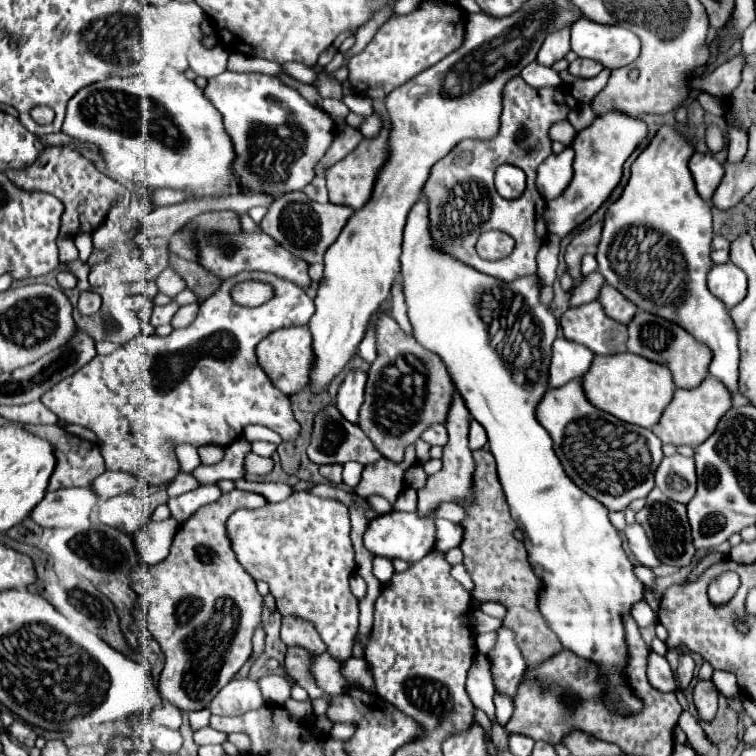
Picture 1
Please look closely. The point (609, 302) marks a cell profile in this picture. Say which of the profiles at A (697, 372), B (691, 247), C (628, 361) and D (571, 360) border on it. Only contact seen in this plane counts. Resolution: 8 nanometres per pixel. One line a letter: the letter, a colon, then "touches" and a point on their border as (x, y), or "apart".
A: touches (633, 317)
B: touches (622, 294)
C: apart
D: apart

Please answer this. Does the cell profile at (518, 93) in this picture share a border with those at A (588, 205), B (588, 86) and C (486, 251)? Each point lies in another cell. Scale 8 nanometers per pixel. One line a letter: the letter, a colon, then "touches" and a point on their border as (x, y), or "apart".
A: touches (544, 218)
B: touches (574, 96)
C: touches (494, 230)

